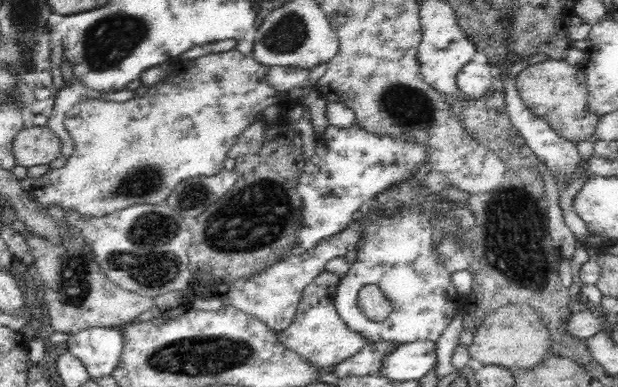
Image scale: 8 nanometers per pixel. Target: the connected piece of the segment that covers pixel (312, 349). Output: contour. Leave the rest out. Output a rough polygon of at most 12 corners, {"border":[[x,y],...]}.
{"border":[[342,277],[306,285],[285,346],[324,369],[357,355],[368,337],[337,311]]}

